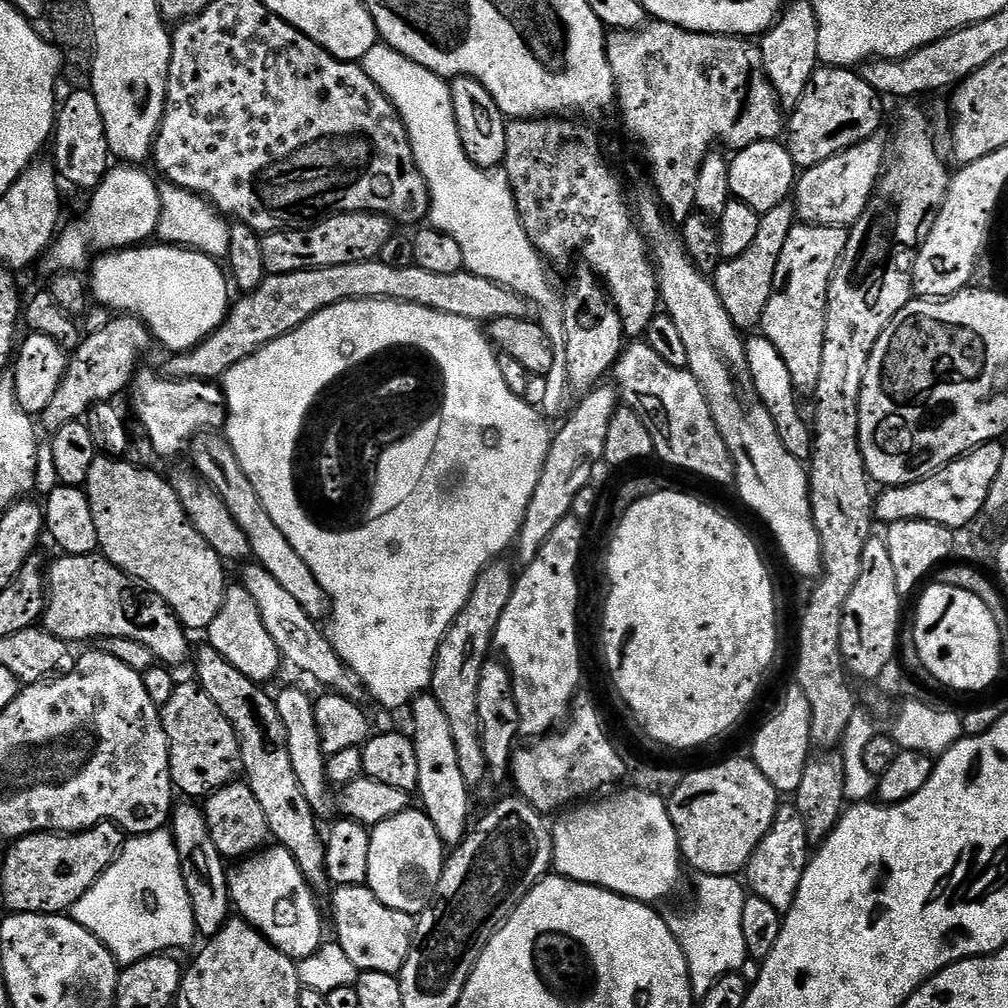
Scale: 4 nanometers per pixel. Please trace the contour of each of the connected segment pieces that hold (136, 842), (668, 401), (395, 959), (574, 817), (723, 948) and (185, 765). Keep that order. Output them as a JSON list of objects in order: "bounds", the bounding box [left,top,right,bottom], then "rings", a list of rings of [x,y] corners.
[{"bounds":[70,830,198,966],"rings":[[[161,830],[159,832],[151,832],[145,836],[132,836],[125,839],[124,849],[120,852],[118,859],[104,871],[102,878],[98,878],[98,882],[94,882],[94,886],[90,886],[90,890],[86,890],[86,894],[82,894],[82,898],[78,898],[78,902],[70,909],[70,915],[83,928],[90,930],[90,934],[94,934],[94,938],[98,938],[98,942],[102,942],[106,946],[106,950],[112,952],[112,957],[121,966],[133,964],[147,956],[158,956],[167,953],[169,950],[176,950],[172,948],[190,947],[192,939],[197,939],[198,933],[194,926],[194,910],[190,902],[190,894],[186,894],[186,882],[182,878],[182,866],[178,862],[178,850],[174,846],[174,838],[171,831]]]},{"bounds":[614,342,736,484],"rings":[[[632,342],[617,358],[615,376],[614,384],[623,403],[646,422],[657,457],[660,455],[672,468],[693,472],[704,480],[713,480],[716,484],[733,483],[736,467],[732,464],[732,455],[722,434],[718,434],[718,426],[714,426],[708,400],[692,372],[662,362],[647,342]]]},{"bounds":[331,884,417,976],"rings":[[[362,884],[339,886],[335,891],[331,893],[332,924],[336,927],[335,943],[340,944],[360,972],[378,970],[391,976],[399,974],[410,954],[417,917],[386,906],[373,894],[371,888]]]},{"bounds":[551,791,680,906],"rings":[[[627,791],[605,800],[581,803],[557,815],[556,824],[554,820],[551,825],[552,863],[559,875],[570,880],[594,884],[652,906],[657,903],[655,900],[666,899],[680,884],[680,843],[665,797]]]},{"bounds":[667,875,750,998],"rings":[[[697,875],[696,897],[692,905],[685,912],[667,913],[668,928],[674,934],[678,946],[682,946],[682,954],[686,958],[686,966],[692,983],[692,995],[699,998],[705,996],[724,976],[731,976],[739,973],[742,965],[750,959],[746,950],[746,938],[742,938],[742,906],[746,899],[746,888],[743,883],[739,884],[736,876],[702,876]]]},{"bounds":[160,683,241,798],"rings":[[[177,683],[170,702],[160,708],[160,721],[166,730],[172,786],[177,793],[185,792],[188,798],[207,798],[241,775],[238,734],[234,734],[226,714],[218,710],[199,684]]]}]

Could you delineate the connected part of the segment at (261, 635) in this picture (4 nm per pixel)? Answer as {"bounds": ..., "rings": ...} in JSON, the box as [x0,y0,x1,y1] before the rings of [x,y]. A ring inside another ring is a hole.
{"bounds":[206,586,282,685],"rings":[[[242,586],[225,587],[222,610],[218,610],[214,622],[210,622],[206,636],[211,648],[218,650],[218,654],[222,654],[222,658],[226,658],[226,662],[230,662],[234,670],[242,670],[242,674],[246,674],[246,678],[250,678],[255,684],[267,685],[267,680],[274,679],[276,671],[282,665],[278,646],[274,646],[274,638],[270,638],[262,623],[262,614],[258,614],[258,602],[254,602],[254,598],[250,598],[250,594]]]}

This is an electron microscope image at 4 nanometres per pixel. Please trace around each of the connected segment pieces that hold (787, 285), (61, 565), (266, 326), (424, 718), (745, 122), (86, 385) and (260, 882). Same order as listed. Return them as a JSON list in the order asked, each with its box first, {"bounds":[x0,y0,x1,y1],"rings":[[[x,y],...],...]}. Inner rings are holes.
[{"bounds":[759,222,848,394],"rings":[[[797,222],[790,234],[786,234],[786,246],[782,246],[782,256],[778,258],[770,302],[766,302],[759,327],[786,362],[793,386],[800,394],[815,393],[818,374],[822,374],[828,287],[847,241],[848,228],[823,228],[820,224]]]},{"bounds":[42,555,189,670],"rings":[[[61,555],[46,572],[46,599],[42,627],[58,638],[75,642],[75,640],[93,640],[99,642],[108,637],[130,638],[134,642],[142,642],[142,646],[154,650],[157,661],[173,670],[179,669],[179,664],[189,663],[188,636],[183,624],[172,612],[172,607],[153,592],[145,590],[120,568],[115,568],[103,555],[65,556]]]},{"bounds":[167,259,530,381],"rings":[[[380,259],[366,262],[346,262],[346,266],[326,266],[314,270],[298,270],[290,274],[267,275],[258,286],[258,290],[245,292],[241,300],[231,305],[223,322],[208,335],[198,346],[188,352],[169,355],[167,375],[174,380],[211,380],[219,381],[230,370],[230,366],[238,366],[246,358],[250,358],[262,346],[290,334],[302,322],[309,320],[314,314],[326,310],[343,300],[397,300],[403,304],[422,306],[430,310],[438,310],[442,314],[454,314],[454,318],[466,318],[477,322],[491,322],[498,318],[525,318],[529,315],[530,305],[527,300],[509,288],[503,288],[490,278],[478,278],[478,274],[467,270],[458,274],[433,274],[430,270],[422,270],[416,264],[405,267],[386,266]]]},{"bounds":[410,694,472,849],"rings":[[[430,694],[416,697],[410,705],[412,712],[412,745],[418,754],[418,786],[416,792],[420,796],[419,807],[434,822],[435,830],[441,842],[449,849],[457,848],[470,831],[468,811],[472,808],[472,800],[468,797],[470,786],[466,778],[462,778],[462,766],[458,766],[458,754],[454,751],[454,733],[450,730],[450,722],[442,706]]]},{"bounds":[606,22,786,222],"rings":[[[648,22],[632,32],[609,31],[606,43],[618,106],[628,106],[626,114],[630,112],[630,120],[660,120],[650,122],[650,130],[660,130],[660,176],[658,182],[650,184],[673,221],[683,222],[693,215],[698,170],[708,153],[719,145],[716,144],[719,140],[725,144],[725,149],[739,150],[754,142],[781,139],[786,128],[786,116],[768,80],[759,47],[751,39],[711,36],[709,32],[691,32],[673,24]]]},{"bounds":[42,314,153,433],"rings":[[[116,314],[109,319],[106,326],[97,332],[88,332],[81,339],[75,352],[68,358],[68,369],[62,378],[62,386],[58,386],[58,394],[46,406],[42,423],[45,433],[57,432],[66,422],[84,420],[88,411],[96,404],[115,401],[120,391],[131,385],[138,369],[140,359],[148,347],[153,347],[152,333],[136,316]]]},{"bounds":[228,846,324,960],"rings":[[[268,846],[233,863],[228,868],[228,889],[233,909],[291,960],[310,958],[322,945],[324,924],[316,905],[317,893],[306,882],[302,870],[298,870],[298,862],[294,862],[290,850]]]}]

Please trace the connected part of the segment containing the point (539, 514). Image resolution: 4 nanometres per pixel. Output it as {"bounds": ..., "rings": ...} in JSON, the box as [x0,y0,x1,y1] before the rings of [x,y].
{"bounds":[514,386,618,566],"rings":[[[597,386],[587,393],[581,399],[584,401],[573,410],[572,417],[560,429],[555,429],[552,445],[546,454],[546,462],[542,466],[542,474],[538,478],[538,486],[534,486],[534,494],[530,498],[530,506],[524,515],[520,534],[514,541],[514,553],[516,552],[517,558],[521,560],[521,565],[527,566],[530,562],[534,562],[538,550],[542,550],[546,538],[550,538],[554,526],[558,526],[558,522],[562,522],[570,515],[574,506],[574,498],[578,498],[578,494],[586,485],[593,483],[592,475],[595,474],[596,467],[601,467],[606,450],[606,433],[610,430],[610,418],[618,407],[617,389],[612,386],[604,387]]]}

